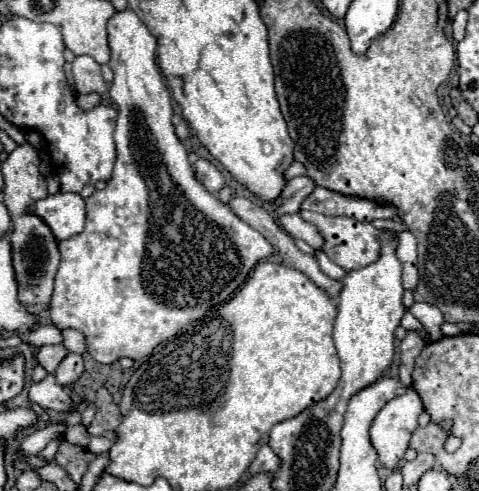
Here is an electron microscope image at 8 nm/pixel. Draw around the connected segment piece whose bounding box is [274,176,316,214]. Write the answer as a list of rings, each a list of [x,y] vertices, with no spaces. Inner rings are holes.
[[[308,176],[292,178],[284,188],[282,198],[274,202],[278,206],[278,214],[300,212],[302,202],[314,192],[314,188],[316,188],[316,184],[314,184],[314,180],[308,180]]]

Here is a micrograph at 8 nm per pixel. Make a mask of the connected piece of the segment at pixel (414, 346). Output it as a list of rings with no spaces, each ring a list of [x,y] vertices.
[[[408,332],[400,344],[400,382],[404,386],[412,384],[414,360],[422,352],[422,346],[424,346],[424,340],[414,332]]]

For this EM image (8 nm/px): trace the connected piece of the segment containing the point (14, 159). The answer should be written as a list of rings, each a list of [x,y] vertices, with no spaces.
[[[22,144],[14,152],[10,152],[8,160],[2,164],[2,174],[6,184],[4,204],[12,218],[12,232],[8,240],[12,246],[12,266],[14,266],[14,278],[18,284],[18,300],[36,318],[44,310],[48,310],[48,304],[54,292],[54,278],[60,266],[60,248],[58,248],[56,236],[52,234],[48,224],[32,212],[32,204],[48,196],[46,180],[38,170],[38,160],[40,160],[38,152],[30,144]]]

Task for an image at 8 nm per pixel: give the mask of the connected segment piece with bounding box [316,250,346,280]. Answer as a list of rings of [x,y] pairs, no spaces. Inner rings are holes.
[[[318,250],[318,264],[320,264],[320,270],[326,274],[326,276],[330,276],[330,278],[334,278],[334,280],[342,280],[344,276],[346,276],[346,270],[342,268],[342,266],[338,266],[338,264],[334,264],[322,250]]]

